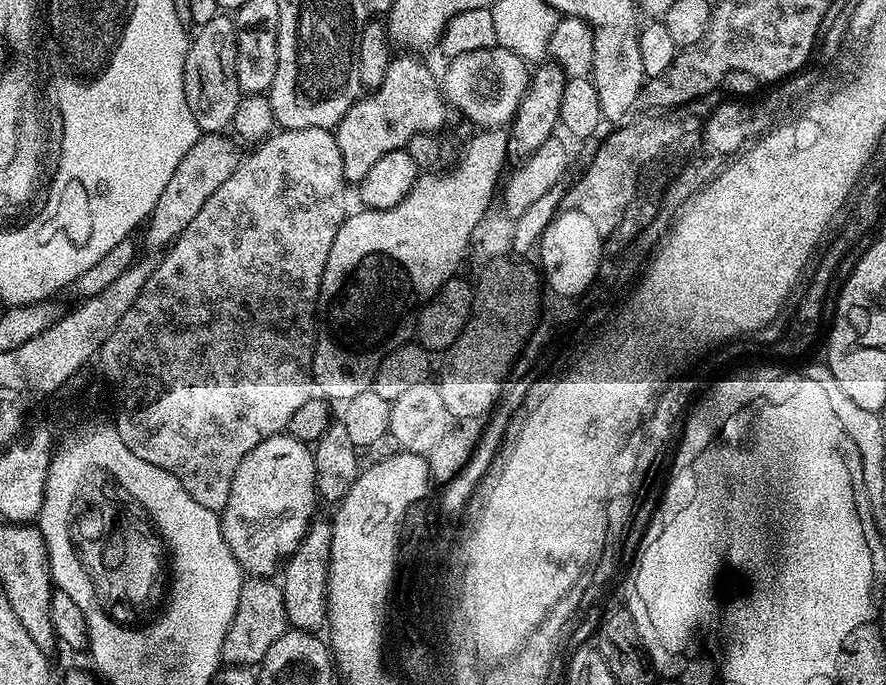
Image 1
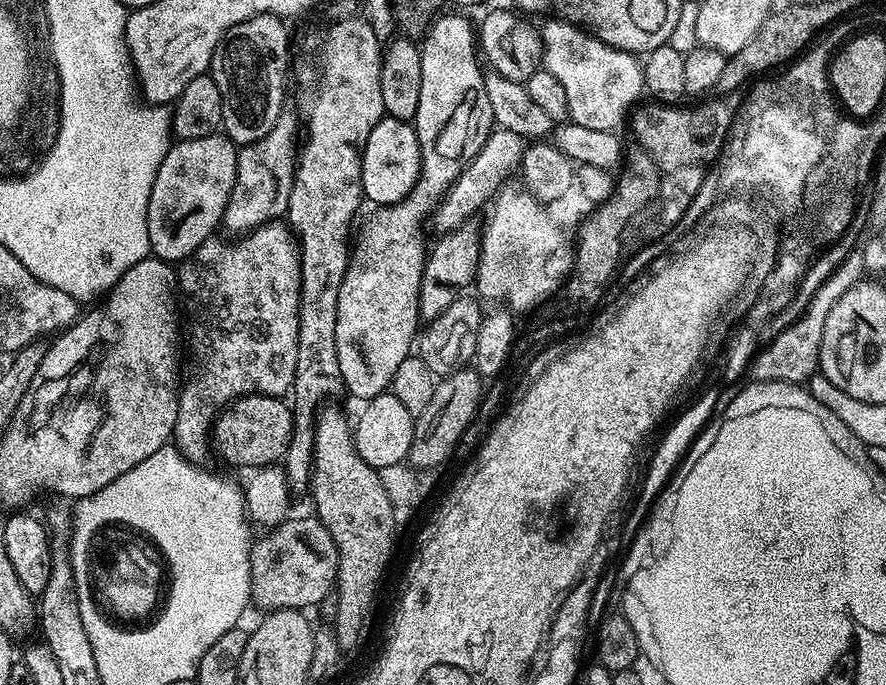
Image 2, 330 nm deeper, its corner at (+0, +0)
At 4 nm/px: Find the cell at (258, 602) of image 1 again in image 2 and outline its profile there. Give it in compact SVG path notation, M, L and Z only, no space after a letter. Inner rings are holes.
M315 515L289 518L283 524L265 531L261 540L257 539L252 545L250 566L252 567L252 600L260 603L264 610L278 608L295 608L308 610L311 604L320 604L324 599L329 599L330 593L336 586L338 574L338 546L334 538L330 538L330 530L322 526L322 522Z

